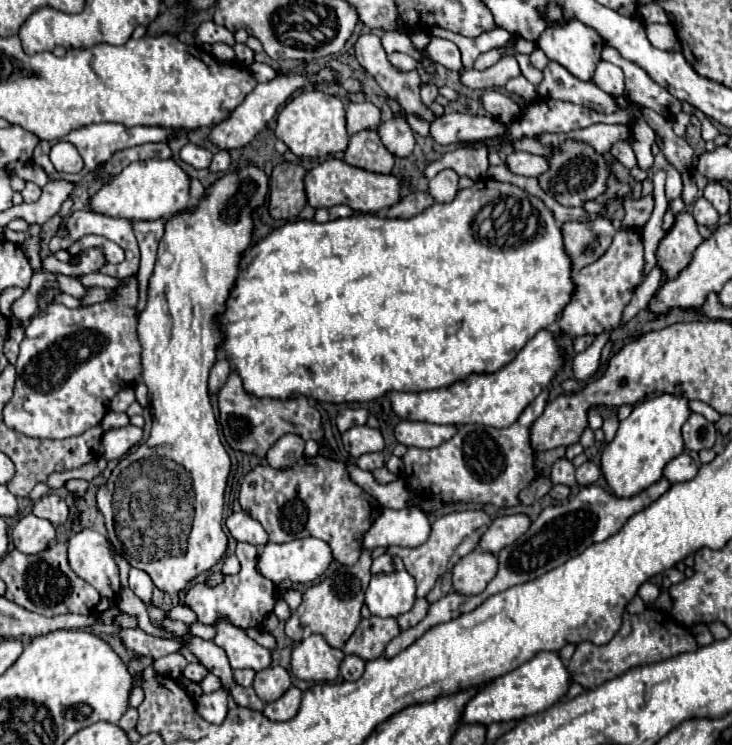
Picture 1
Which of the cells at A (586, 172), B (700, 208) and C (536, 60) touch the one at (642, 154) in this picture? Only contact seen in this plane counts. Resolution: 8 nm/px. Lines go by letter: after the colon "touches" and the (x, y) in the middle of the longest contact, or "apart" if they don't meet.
A: apart
B: apart
C: apart

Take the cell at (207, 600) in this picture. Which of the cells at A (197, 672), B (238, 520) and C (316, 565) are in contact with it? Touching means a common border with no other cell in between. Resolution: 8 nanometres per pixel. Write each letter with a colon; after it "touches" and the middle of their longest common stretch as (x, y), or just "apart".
A: apart
B: touches (249, 543)
C: touches (262, 573)

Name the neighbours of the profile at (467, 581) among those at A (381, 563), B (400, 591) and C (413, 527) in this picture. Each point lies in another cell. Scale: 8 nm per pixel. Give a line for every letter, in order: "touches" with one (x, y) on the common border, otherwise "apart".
A: apart
B: apart
C: apart

